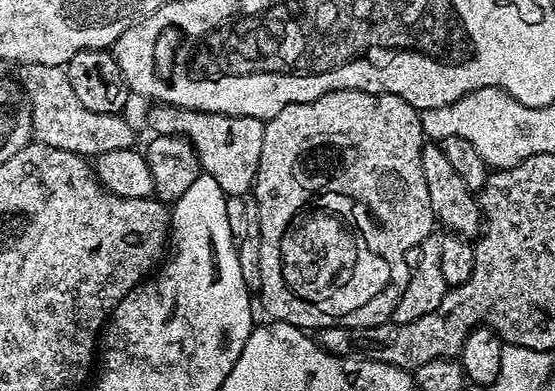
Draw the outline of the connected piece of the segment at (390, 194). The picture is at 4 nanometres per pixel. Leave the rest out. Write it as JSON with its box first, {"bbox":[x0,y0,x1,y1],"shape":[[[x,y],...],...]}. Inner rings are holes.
{"bbox":[251,90,435,332],"shape":[[[333,90],[330,94],[324,94],[315,99],[314,102],[300,102],[291,104],[283,108],[274,118],[265,122],[265,131],[263,132],[263,152],[259,156],[259,172],[257,181],[254,182],[251,191],[252,197],[257,197],[257,214],[255,220],[261,229],[261,243],[259,244],[259,272],[261,273],[261,289],[259,299],[265,306],[265,311],[270,319],[286,322],[292,326],[297,326],[306,332],[320,332],[326,330],[328,326],[352,326],[360,328],[362,326],[381,326],[384,322],[390,321],[395,312],[395,304],[399,304],[399,296],[409,283],[411,266],[405,263],[405,253],[408,250],[416,251],[421,245],[421,241],[434,233],[435,219],[433,209],[431,208],[431,196],[427,196],[427,179],[423,176],[423,148],[427,144],[427,135],[423,125],[422,115],[407,100],[400,98],[398,94],[376,94],[375,92],[363,92],[362,90]],[[309,214],[327,214],[335,218],[351,236],[353,240],[353,264],[347,272],[347,276],[323,298],[307,298],[299,294],[287,274],[285,282],[279,282],[279,246],[281,246],[281,272],[285,272],[285,238],[289,236],[291,228],[297,224],[297,220],[309,216]]]}

